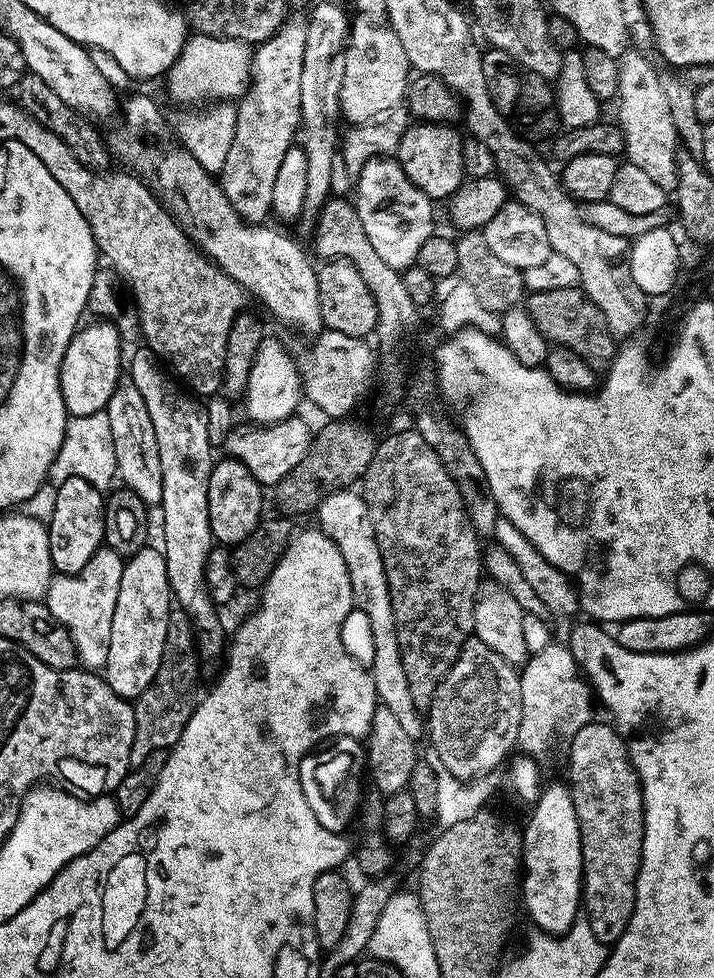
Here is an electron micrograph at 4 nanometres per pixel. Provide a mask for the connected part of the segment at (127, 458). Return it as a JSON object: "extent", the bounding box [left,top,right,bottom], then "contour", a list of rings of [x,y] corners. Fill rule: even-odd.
{"extent":[106,382,163,505],"contour":[[[121,382],[114,390],[114,394],[110,394],[106,411],[110,418],[110,435],[114,437],[114,458],[119,483],[134,494],[138,494],[138,498],[142,498],[144,504],[159,505],[163,488],[162,465],[145,399],[138,394],[136,386],[130,382]]]}

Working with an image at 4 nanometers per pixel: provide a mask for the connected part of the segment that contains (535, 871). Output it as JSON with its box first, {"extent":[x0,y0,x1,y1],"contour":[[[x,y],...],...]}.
{"extent":[522,783,584,936],"contour":[[[567,783],[543,785],[540,797],[531,805],[532,817],[528,825],[523,825],[522,839],[522,888],[524,884],[524,908],[537,925],[539,931],[550,936],[563,936],[572,929],[572,923],[582,912],[582,893],[584,890],[584,867],[580,849],[580,827],[576,817],[576,807],[572,801],[572,789]]]}

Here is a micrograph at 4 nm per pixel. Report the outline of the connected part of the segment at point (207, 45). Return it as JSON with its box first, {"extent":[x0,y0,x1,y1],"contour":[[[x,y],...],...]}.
{"extent":[166,34,253,106],"contour":[[[199,34],[189,35],[184,41],[182,54],[174,62],[174,66],[166,73],[168,80],[168,92],[176,100],[188,104],[184,106],[200,106],[205,102],[232,102],[244,95],[252,74],[253,49],[243,40],[223,40],[222,38],[210,38]]]}

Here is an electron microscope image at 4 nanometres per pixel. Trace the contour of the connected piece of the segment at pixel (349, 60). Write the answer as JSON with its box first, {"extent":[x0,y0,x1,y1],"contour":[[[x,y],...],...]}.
{"extent":[340,18,410,125],"contour":[[[356,18],[348,30],[348,43],[344,49],[346,66],[342,74],[340,115],[349,125],[370,122],[374,114],[382,114],[405,99],[410,83],[410,65],[398,34],[391,26],[371,18]]]}

